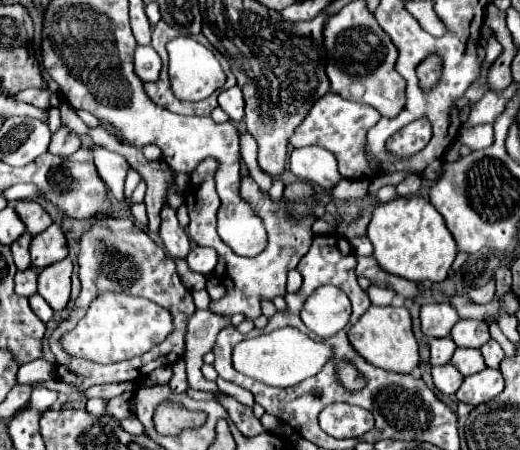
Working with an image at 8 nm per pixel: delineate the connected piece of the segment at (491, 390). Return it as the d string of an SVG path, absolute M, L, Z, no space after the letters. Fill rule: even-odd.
M483 369L471 377L465 377L461 389L457 391L457 399L471 405L489 403L503 391L503 377L499 369Z

